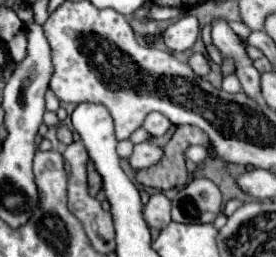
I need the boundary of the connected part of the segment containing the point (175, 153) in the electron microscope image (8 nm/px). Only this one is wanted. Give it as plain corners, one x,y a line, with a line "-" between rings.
192,125
176,127
176,133
164,145
164,157
158,163
154,163
152,167
138,171
136,181
140,185
144,185
148,189
156,189
156,191
174,189
174,183
182,189
188,179
184,151
190,147
190,143
198,143
198,145
204,145
206,149
210,149
210,141
208,141
206,133
202,133
202,129
192,127

